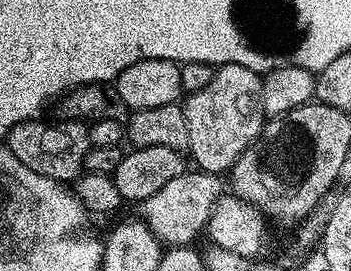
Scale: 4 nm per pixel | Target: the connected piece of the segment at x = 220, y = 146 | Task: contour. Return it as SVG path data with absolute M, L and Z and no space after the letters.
M226 63L214 70L211 82L183 99L187 117L188 154L198 168L214 173L228 172L238 157L260 137L267 122L261 100L262 76L243 65Z

